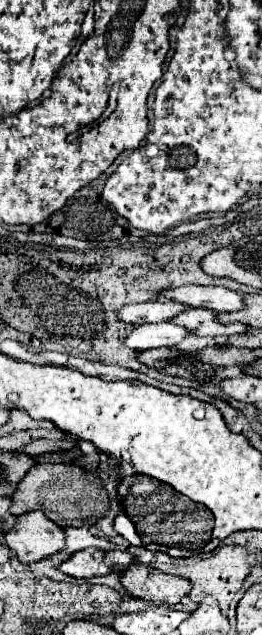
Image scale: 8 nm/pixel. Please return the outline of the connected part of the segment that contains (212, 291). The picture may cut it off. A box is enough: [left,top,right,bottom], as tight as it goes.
[158,286,242,312]

